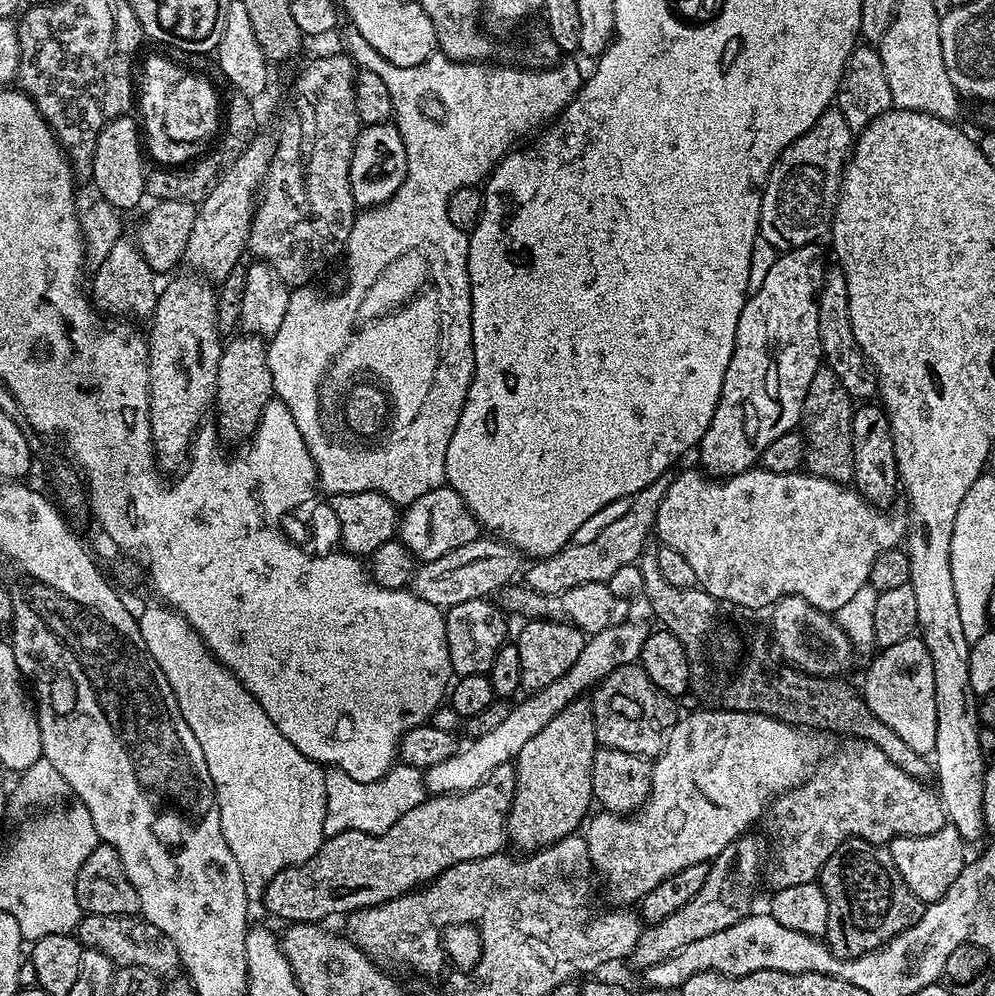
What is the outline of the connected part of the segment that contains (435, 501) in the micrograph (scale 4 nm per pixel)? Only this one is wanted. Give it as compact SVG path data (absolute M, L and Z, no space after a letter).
M447 486L430 490L430 494L422 494L422 498L403 509L398 520L399 541L420 562L442 558L442 554L450 554L450 550L458 550L458 546L466 546L481 539L481 536L482 526L476 515L468 509L463 498Z

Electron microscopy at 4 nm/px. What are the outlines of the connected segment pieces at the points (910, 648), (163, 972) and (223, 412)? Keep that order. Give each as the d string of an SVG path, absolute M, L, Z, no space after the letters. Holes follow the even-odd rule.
M909 638L889 648L880 648L871 657L872 665L864 676L862 695L874 714L902 742L907 742L918 754L928 756L934 750L936 707L934 706L934 666L923 640Z
M84 914L81 915L75 935L85 948L93 948L106 954L106 958L110 958L113 964L121 968L146 966L146 970L156 972L161 978L171 977L179 973L182 968L180 952L174 946L174 942L170 942L170 938L166 938L166 934L158 930L158 926L154 926L139 914L134 916ZM171 972L176 973L171 974Z
M236 334L229 340L232 341L229 344L227 341L220 349L214 412L220 415L219 435L225 441L244 442L255 434L264 407L274 396L268 365L268 344L261 337L251 334Z

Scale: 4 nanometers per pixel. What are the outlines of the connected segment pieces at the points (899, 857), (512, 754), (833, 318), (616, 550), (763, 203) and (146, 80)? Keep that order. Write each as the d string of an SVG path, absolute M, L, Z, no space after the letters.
M945 823L938 834L926 834L925 836L899 836L887 844L887 850L890 858L894 858L894 866L898 866L898 874L910 886L910 890L919 899L924 901L925 905L935 902L954 886L954 878L962 874L966 857L964 857L964 848L966 841L960 837L958 830L954 826Z
M634 620L624 621L612 628L593 633L584 643L578 659L566 670L566 674L539 692L526 696L526 700L514 704L501 725L487 734L475 737L465 749L459 749L446 762L438 763L427 769L425 785L431 795L455 795L457 792L468 792L487 779L489 773L498 766L513 761L522 748L538 731L542 730L551 718L554 718L570 704L583 697L622 665L635 663L641 654L648 630Z
M838 266L829 267L816 301L820 351L827 371L835 374L840 385L848 391L849 397L860 402L871 401L878 392L876 374L872 365L865 361L864 352L854 338L854 330L850 326L850 298L846 294L846 278Z
M663 475L659 476L654 482L650 482L650 486L638 490L638 494L634 494L630 498L629 510L626 511L626 514L622 518L616 519L610 526L606 526L593 540L573 542L561 552L554 553L553 556L546 556L529 563L532 565L529 568L527 565L526 568L526 576L528 572L527 587L533 588L534 591L542 594L558 594L561 596L566 590L574 590L574 586L582 586L590 582L605 583L610 578L610 574L615 574L622 566L637 563L642 550L653 539L656 519L658 518L658 506L662 506L662 498L666 494L669 483L669 477Z
M833 106L792 143L776 165L770 170L767 182L764 183L760 194L760 234L759 237L770 242L777 250L787 250L814 244L829 235L832 219L836 217L836 200L840 196L840 179L844 176L844 166L854 147L854 129L842 118L840 109Z
M152 56L144 64L144 77L138 80L138 108L142 117L142 132L146 137L146 152L149 157L156 159L155 163L160 166L184 166L195 161L201 155L200 152L213 143L214 137L206 134L196 140L180 140L170 134L170 124L168 124L168 110L170 102L178 102L174 90L184 82L184 80L197 80L201 75L199 71L183 68L180 64L175 64L172 60L167 60L164 56Z

